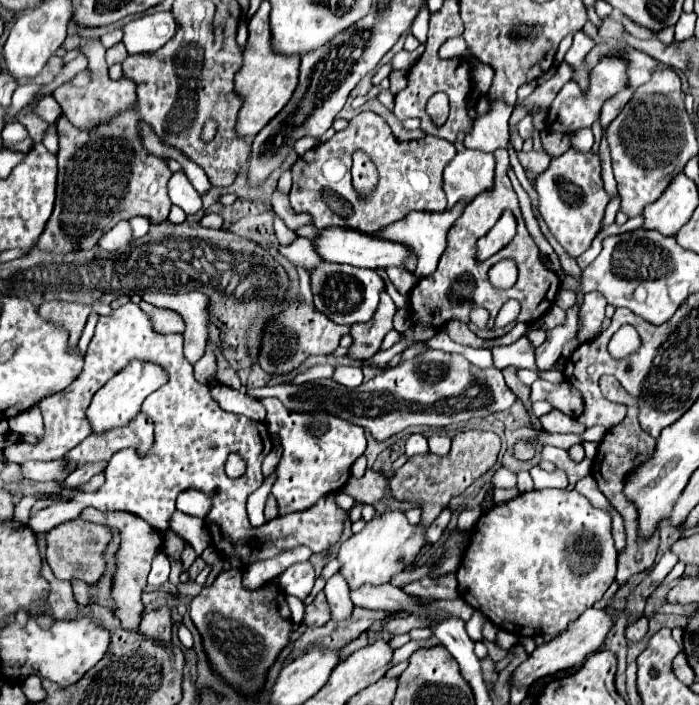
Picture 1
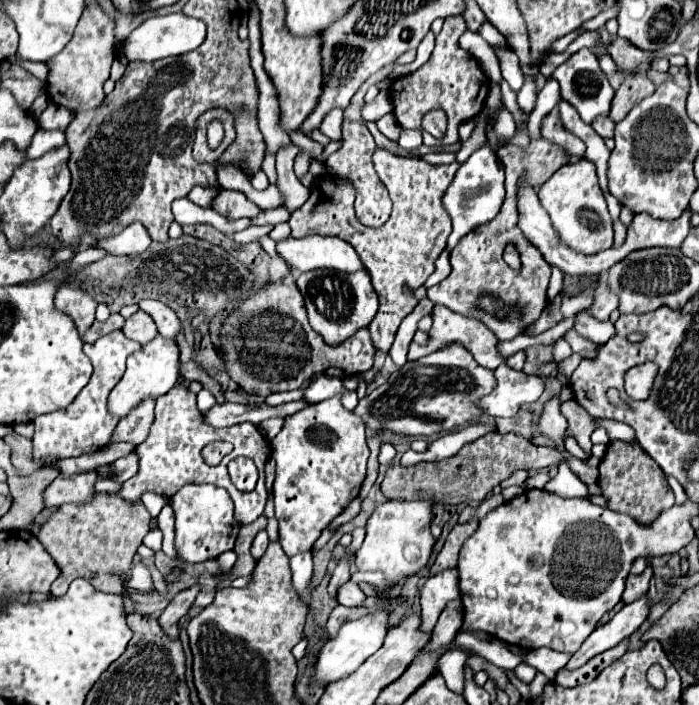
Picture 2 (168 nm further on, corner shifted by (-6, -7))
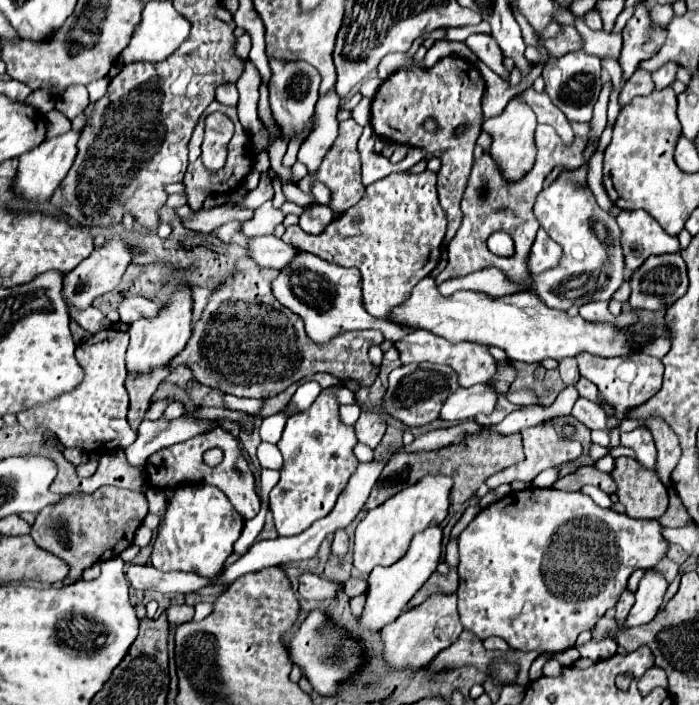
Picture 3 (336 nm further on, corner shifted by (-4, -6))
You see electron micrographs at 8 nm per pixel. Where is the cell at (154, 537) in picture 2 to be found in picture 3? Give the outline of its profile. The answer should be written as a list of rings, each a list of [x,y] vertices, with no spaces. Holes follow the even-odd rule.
[[[140,526],[138,530],[136,530],[136,536],[134,536],[134,544],[136,546],[140,546],[140,548],[144,548],[144,546],[148,546],[150,544],[150,540],[152,540],[152,532],[150,532],[150,528],[148,526]]]

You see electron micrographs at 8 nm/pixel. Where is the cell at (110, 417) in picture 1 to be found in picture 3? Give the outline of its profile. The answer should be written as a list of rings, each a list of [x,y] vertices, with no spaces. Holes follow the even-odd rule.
[[[174,290],[168,298],[168,302],[160,308],[160,312],[152,318],[152,320],[136,320],[130,324],[128,328],[128,336],[130,336],[130,346],[126,352],[126,368],[128,372],[134,374],[142,374],[142,372],[150,372],[158,366],[166,366],[188,342],[188,336],[192,332],[192,292],[190,290]]]

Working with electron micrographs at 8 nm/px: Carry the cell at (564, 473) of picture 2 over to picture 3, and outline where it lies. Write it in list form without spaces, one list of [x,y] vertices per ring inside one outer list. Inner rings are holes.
[[[584,486],[582,492],[588,494],[588,496],[592,496],[592,500],[594,500],[598,506],[602,506],[602,508],[612,508],[612,500],[610,500],[610,496],[604,494],[604,492],[600,492],[598,488],[594,488],[594,486]]]

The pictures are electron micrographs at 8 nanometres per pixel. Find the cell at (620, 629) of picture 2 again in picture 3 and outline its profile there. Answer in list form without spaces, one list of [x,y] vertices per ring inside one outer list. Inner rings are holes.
[[[646,570],[636,590],[636,604],[632,606],[626,620],[628,626],[648,624],[656,616],[666,590],[668,590],[666,578],[658,570]]]

